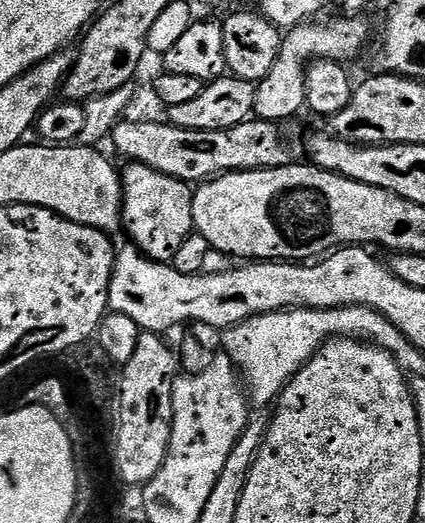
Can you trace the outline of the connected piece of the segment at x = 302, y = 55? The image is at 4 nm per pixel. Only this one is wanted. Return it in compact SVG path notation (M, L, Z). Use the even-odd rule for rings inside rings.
M340 18L337 22L320 22L324 20L309 20L303 26L293 26L283 35L278 52L278 60L274 60L274 68L270 68L267 76L256 86L254 114L259 121L283 123L283 118L292 118L304 105L304 80L310 63L317 58L329 58L335 62L347 63L364 46L368 38L368 30L360 22L351 22L348 18Z

